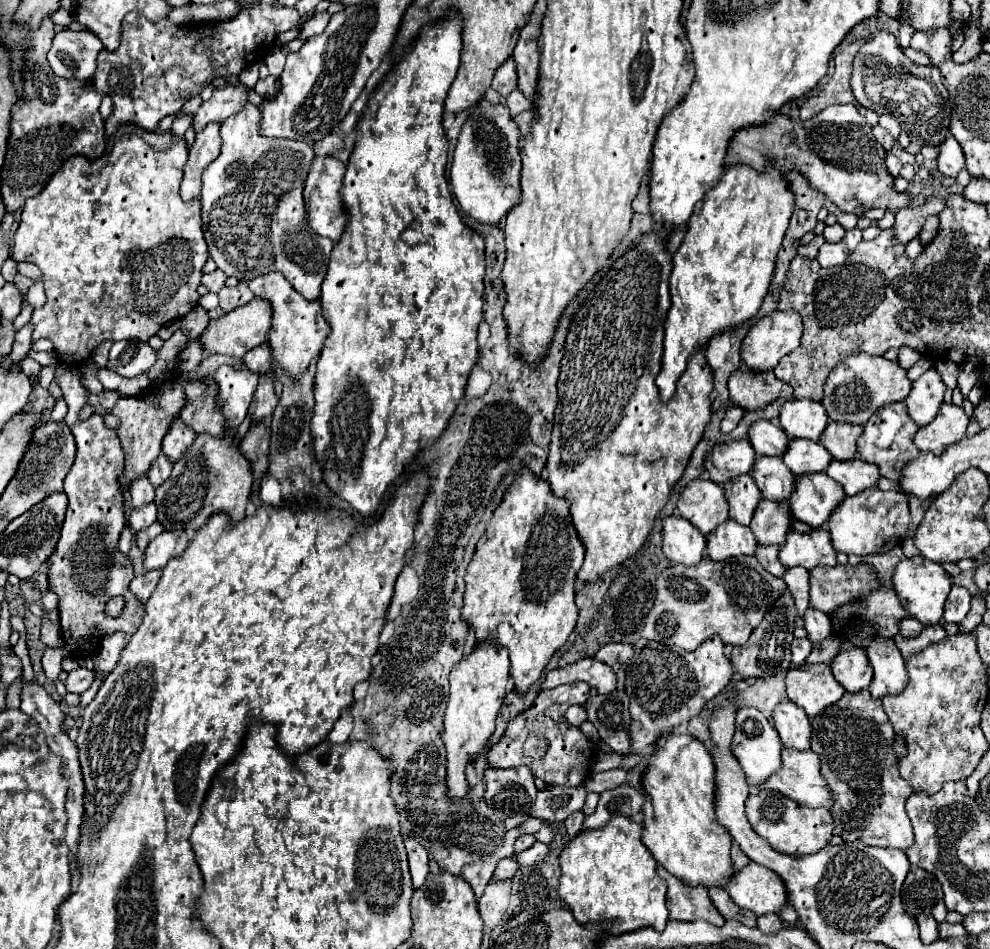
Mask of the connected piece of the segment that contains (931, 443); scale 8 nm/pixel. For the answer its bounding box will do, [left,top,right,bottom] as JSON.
[914,404,970,456]

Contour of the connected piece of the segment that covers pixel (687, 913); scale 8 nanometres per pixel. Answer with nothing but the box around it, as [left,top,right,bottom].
[658,868,726,926]

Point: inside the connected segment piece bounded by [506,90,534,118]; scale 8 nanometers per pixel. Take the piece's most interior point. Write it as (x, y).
(516, 103)

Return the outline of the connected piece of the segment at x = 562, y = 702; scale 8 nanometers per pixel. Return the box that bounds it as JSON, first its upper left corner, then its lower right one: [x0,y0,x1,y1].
[488,682,596,786]

